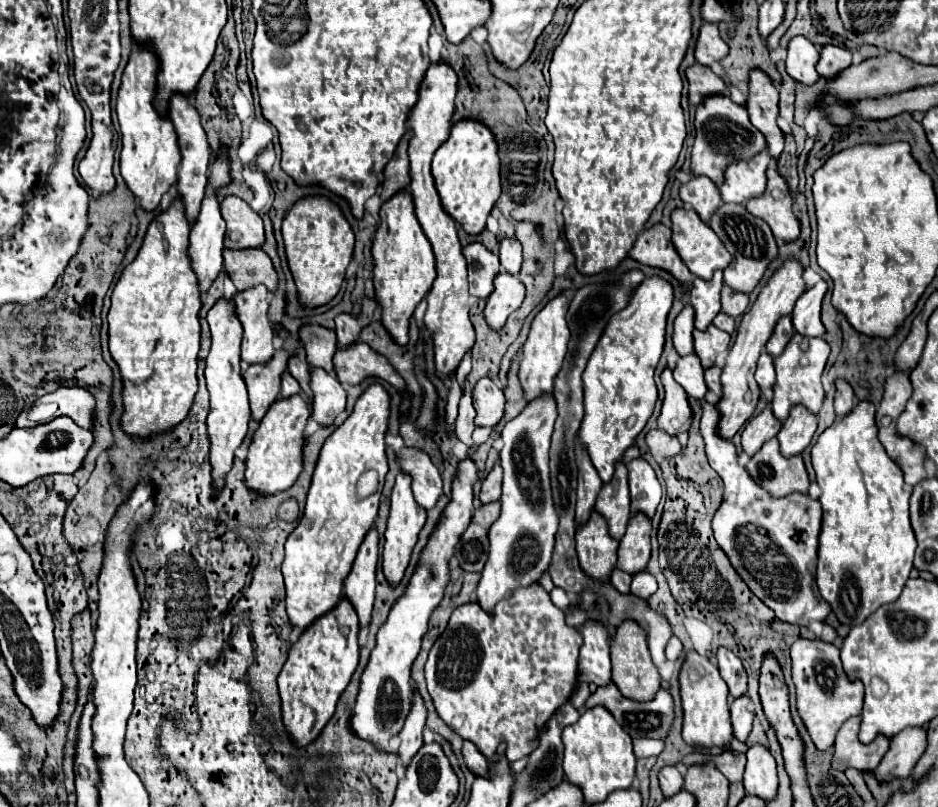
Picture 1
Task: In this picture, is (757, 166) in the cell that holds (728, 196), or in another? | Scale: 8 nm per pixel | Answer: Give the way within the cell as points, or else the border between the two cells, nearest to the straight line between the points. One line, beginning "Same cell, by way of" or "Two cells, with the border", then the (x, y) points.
Same cell, by way of (752, 177)

